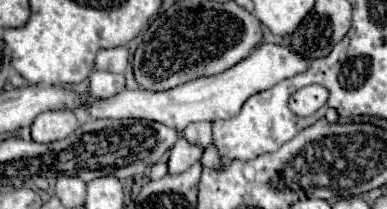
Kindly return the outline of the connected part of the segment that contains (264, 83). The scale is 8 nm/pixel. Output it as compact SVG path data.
M262 44L258 46L250 56L246 56L240 64L228 68L222 74L198 78L192 82L186 82L182 86L176 86L166 92L144 92L144 90L122 90L114 98L98 100L94 102L88 112L94 118L144 118L162 122L166 126L172 126L182 134L182 130L190 122L204 122L204 120L216 120L216 118L234 118L242 104L256 92L268 90L274 84L292 78L296 74L306 72L310 66L310 60L306 56L300 56L288 46L280 44Z

